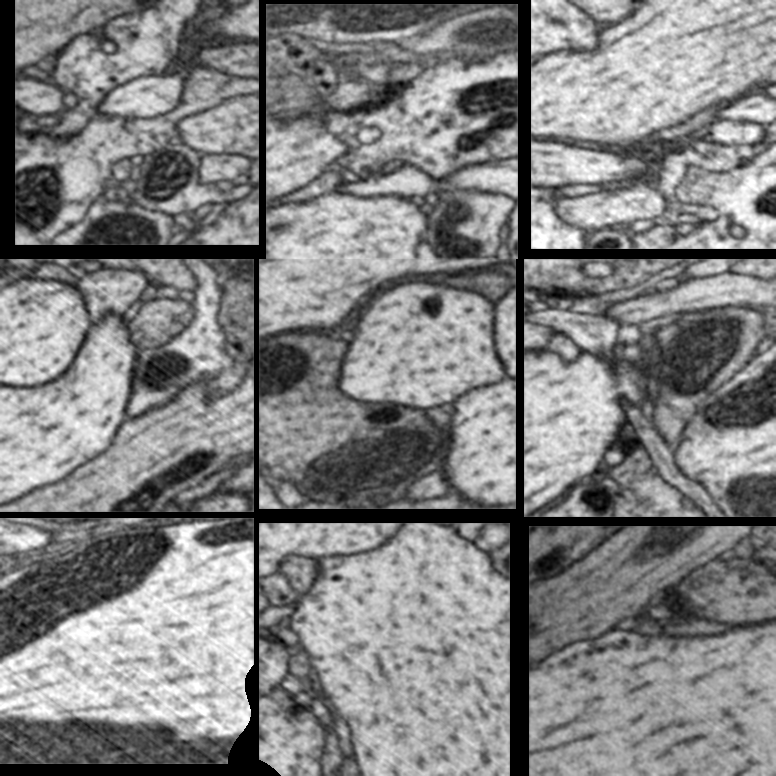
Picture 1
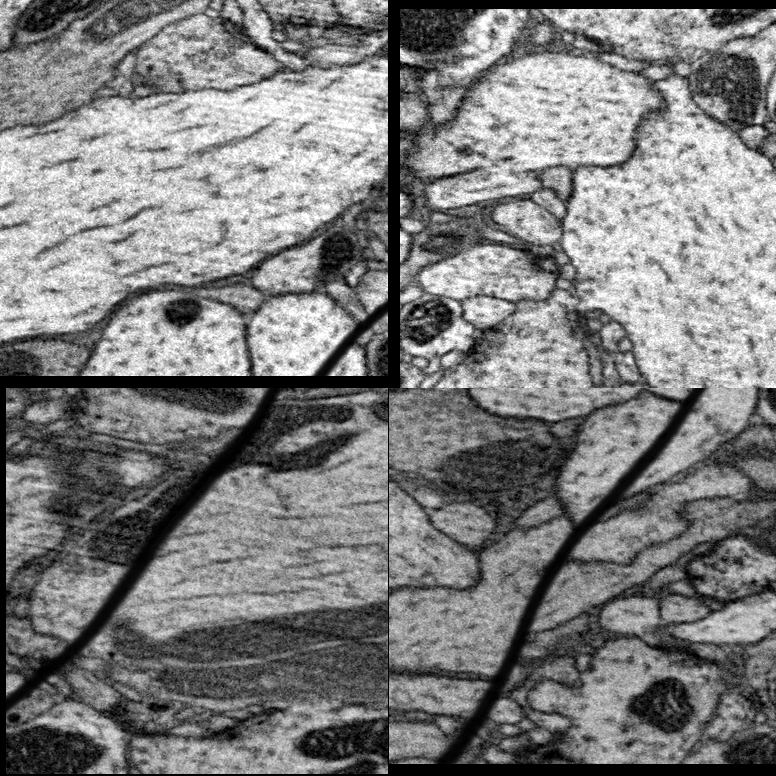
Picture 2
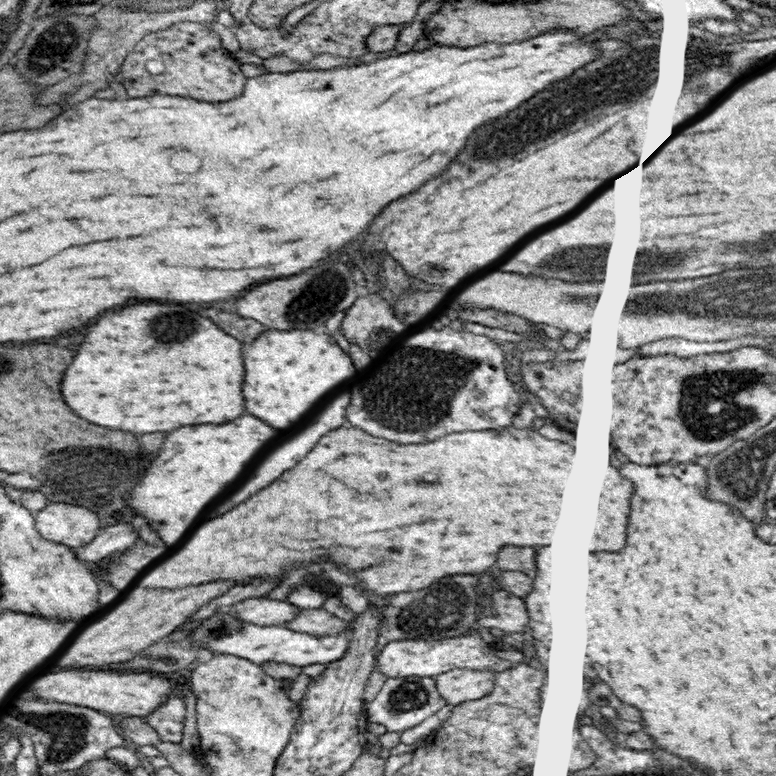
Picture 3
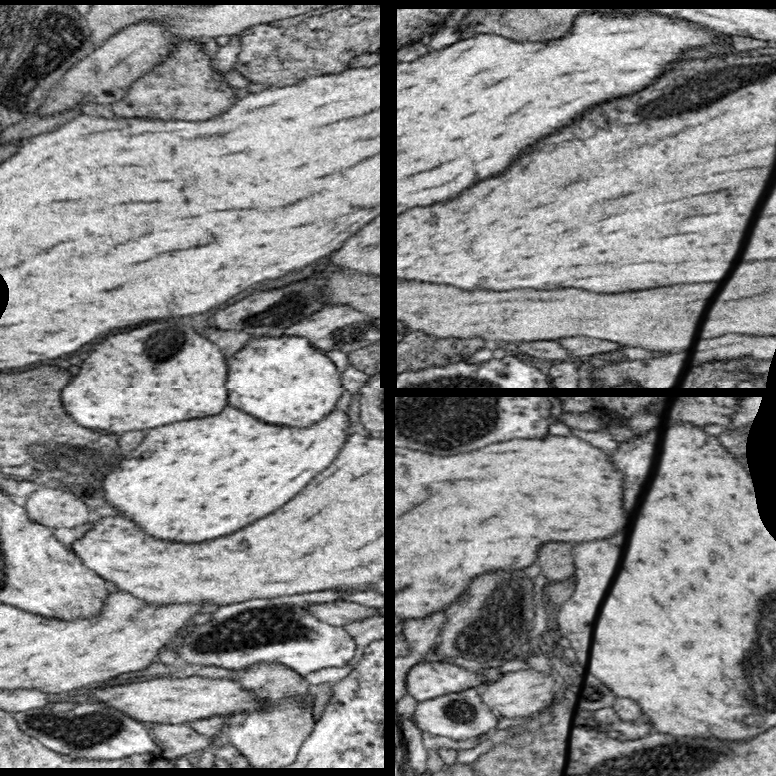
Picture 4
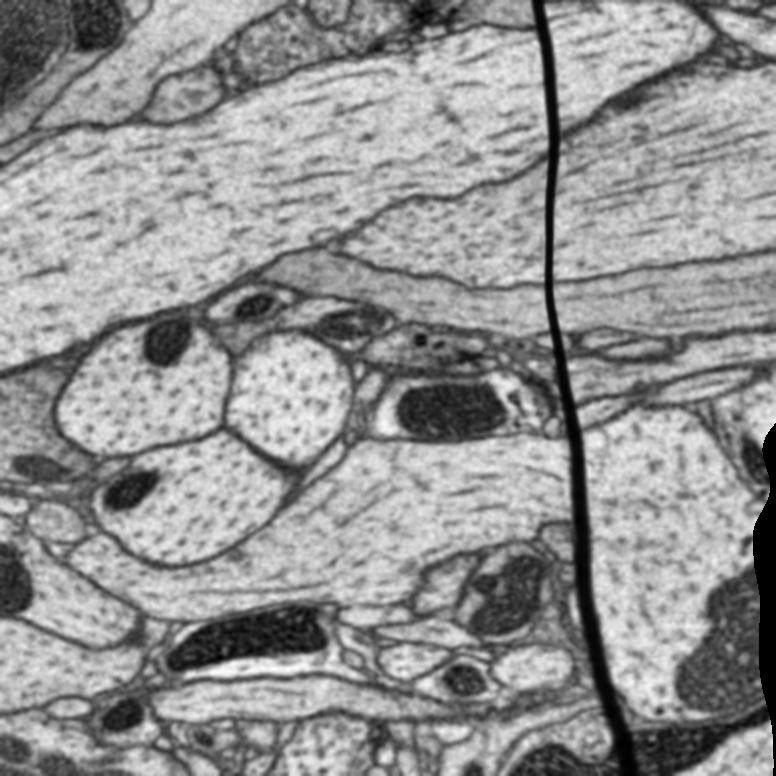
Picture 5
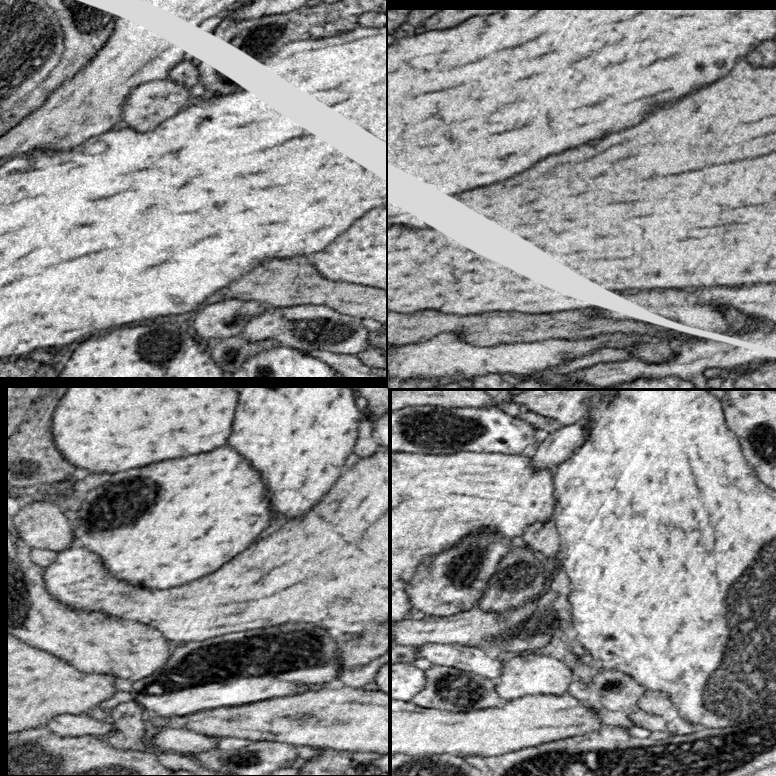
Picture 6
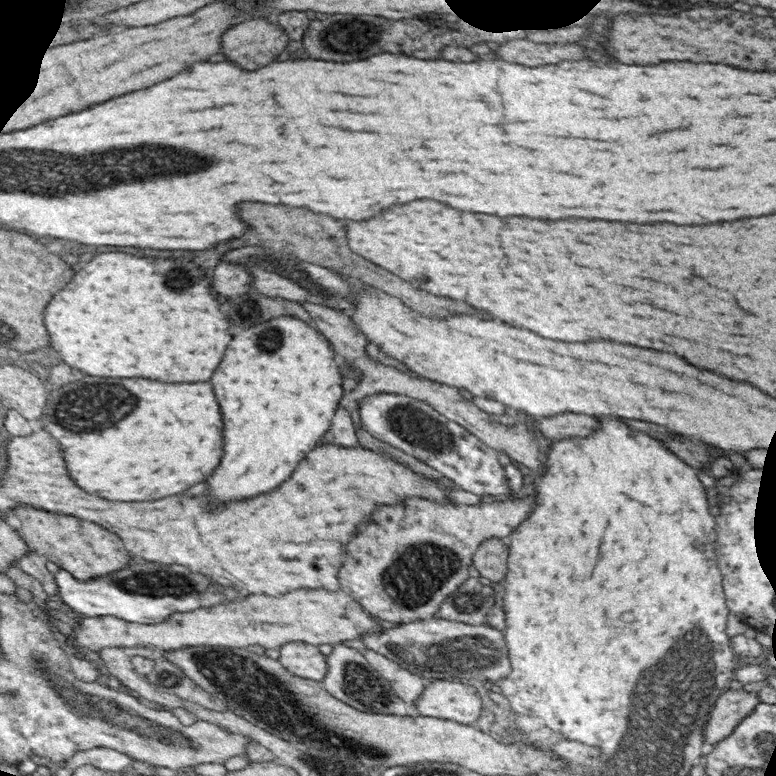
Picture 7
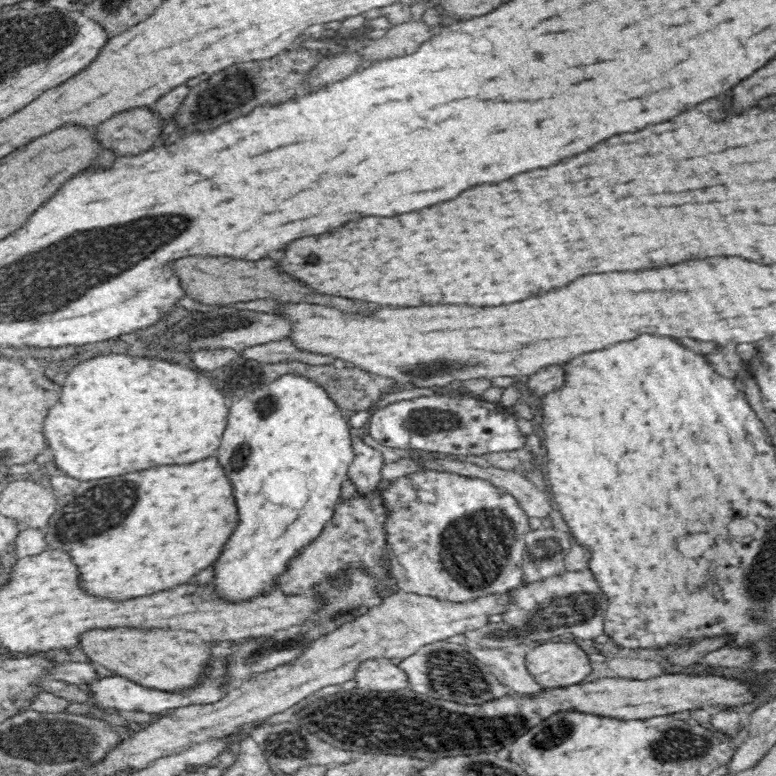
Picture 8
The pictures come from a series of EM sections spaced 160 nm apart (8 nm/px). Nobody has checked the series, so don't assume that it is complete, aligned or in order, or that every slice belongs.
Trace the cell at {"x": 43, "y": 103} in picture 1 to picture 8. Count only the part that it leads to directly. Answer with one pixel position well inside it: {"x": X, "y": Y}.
{"x": 511, "y": 670}

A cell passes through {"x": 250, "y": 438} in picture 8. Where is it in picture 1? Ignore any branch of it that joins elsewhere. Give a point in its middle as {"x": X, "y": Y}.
{"x": 26, "y": 333}

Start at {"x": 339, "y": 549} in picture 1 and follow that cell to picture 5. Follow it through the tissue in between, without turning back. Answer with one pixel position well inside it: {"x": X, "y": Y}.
{"x": 394, "y": 502}

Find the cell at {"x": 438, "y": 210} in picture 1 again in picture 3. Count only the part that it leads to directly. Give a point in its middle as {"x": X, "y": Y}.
{"x": 740, "y": 478}

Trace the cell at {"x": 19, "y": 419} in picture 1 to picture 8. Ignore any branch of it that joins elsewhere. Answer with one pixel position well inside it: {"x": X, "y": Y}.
{"x": 130, "y": 535}

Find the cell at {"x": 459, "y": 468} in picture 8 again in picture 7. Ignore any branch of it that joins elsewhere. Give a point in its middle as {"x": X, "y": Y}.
{"x": 491, "y": 562}

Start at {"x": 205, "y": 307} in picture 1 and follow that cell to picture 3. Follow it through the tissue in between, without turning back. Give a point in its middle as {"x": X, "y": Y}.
{"x": 406, "y": 390}

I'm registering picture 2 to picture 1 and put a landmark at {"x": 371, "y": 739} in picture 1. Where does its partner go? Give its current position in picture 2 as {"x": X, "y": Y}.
{"x": 646, "y": 353}

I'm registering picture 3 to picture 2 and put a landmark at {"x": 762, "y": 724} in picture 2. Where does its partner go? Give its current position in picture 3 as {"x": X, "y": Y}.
{"x": 357, "y": 741}

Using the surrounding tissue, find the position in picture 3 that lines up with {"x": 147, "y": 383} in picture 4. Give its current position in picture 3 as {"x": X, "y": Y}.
{"x": 151, "y": 374}

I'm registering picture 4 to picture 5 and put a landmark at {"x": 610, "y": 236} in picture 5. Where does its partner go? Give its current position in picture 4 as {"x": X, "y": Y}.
{"x": 638, "y": 248}

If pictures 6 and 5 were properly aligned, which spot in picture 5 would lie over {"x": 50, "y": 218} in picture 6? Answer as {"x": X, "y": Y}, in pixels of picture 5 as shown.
{"x": 59, "y": 221}

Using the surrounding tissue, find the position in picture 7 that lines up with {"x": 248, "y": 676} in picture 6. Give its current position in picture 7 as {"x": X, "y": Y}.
{"x": 172, "y": 601}

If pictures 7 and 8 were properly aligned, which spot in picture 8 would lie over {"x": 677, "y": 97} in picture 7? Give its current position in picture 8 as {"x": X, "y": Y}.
{"x": 572, "y": 15}

